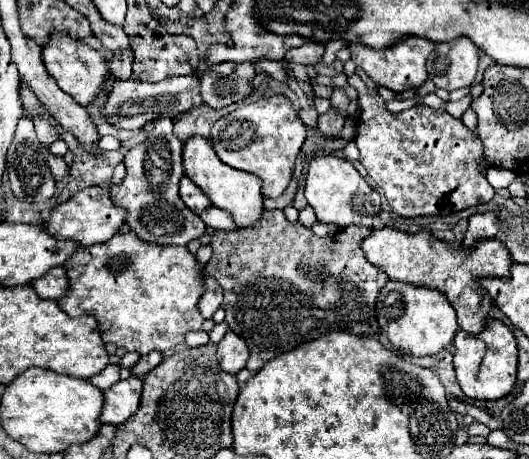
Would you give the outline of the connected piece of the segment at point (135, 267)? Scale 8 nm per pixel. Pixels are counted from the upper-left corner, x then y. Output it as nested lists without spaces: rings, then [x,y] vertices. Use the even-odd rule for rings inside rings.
[[[130,232],[114,234],[104,244],[76,250],[64,268],[70,286],[68,292],[58,300],[60,308],[68,316],[94,316],[104,342],[114,342],[118,348],[144,356],[152,350],[172,350],[184,342],[186,332],[202,328],[204,318],[198,310],[198,300],[202,294],[202,270],[196,256],[190,254],[186,246],[148,246],[148,242],[140,242]]]

